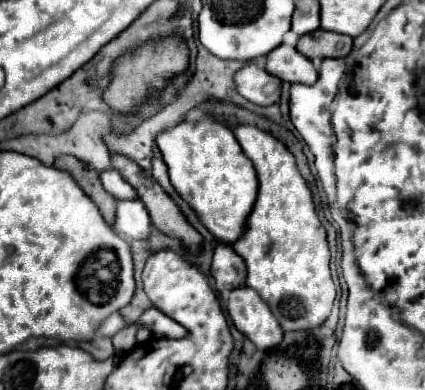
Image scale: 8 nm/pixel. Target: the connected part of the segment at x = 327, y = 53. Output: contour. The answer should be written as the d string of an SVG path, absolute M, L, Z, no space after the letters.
M317 29L309 35L299 37L297 41L297 51L305 55L307 59L325 59L325 57L345 57L351 51L353 37L341 35L341 33L331 33Z

